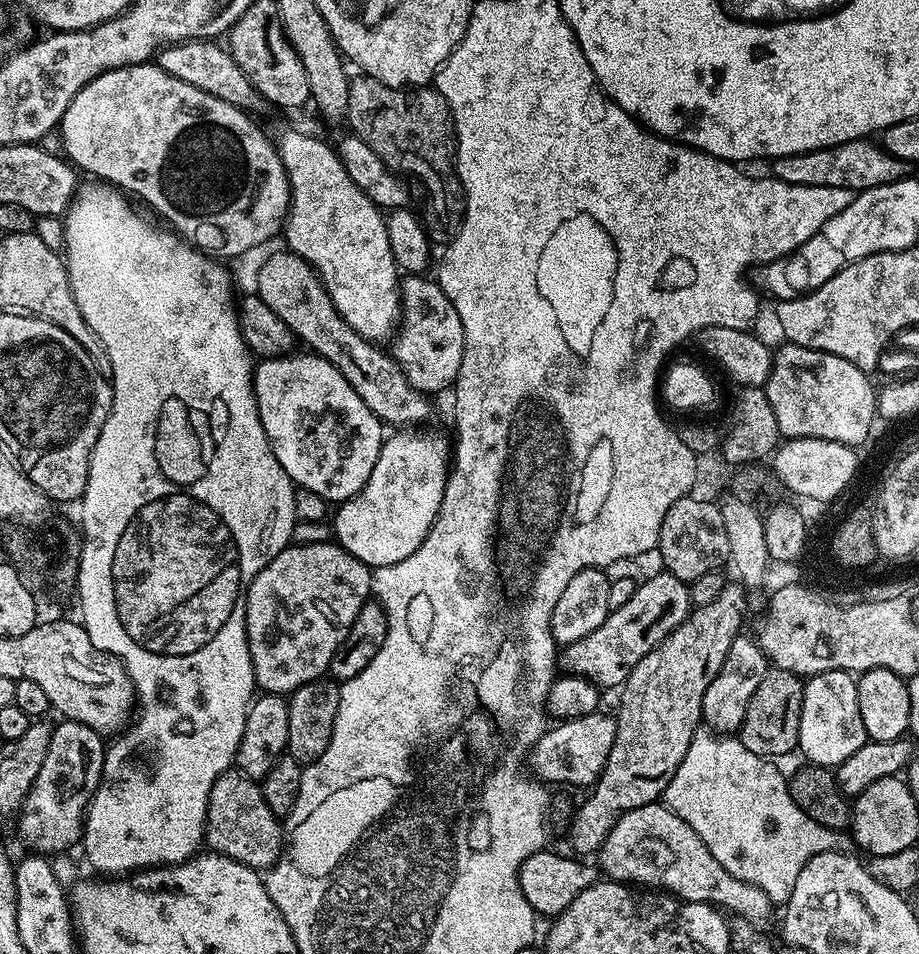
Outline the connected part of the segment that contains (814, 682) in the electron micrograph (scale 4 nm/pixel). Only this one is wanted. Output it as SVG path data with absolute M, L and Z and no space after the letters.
M830 670L807 677L798 726L798 752L809 764L838 766L866 743L862 714L858 714L858 690L853 673Z

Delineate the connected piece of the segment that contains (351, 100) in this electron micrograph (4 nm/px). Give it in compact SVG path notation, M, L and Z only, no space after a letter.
M357 75L348 86L348 114L346 124L351 131L382 162L401 177L413 176L422 187L428 191L428 209L422 212L422 223L428 233L429 240L433 242L447 242L460 233L464 221L464 197L460 187L460 180L456 177L456 125L452 122L452 114L448 110L448 103L441 92L435 87L421 86L405 91L403 88L391 88L378 82L373 76Z

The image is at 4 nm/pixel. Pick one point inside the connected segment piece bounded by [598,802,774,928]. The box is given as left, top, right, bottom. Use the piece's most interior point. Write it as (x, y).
(650, 846)

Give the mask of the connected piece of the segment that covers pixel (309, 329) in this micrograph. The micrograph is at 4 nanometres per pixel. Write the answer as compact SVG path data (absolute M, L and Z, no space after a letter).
M281 250L281 252L274 253L273 256L266 257L261 262L260 269L256 272L256 288L254 288L254 292L262 302L266 302L266 306L270 306L270 310L274 310L274 314L278 314L278 318L282 318L282 322L291 330L293 337L299 343L300 340L304 343L301 345L307 346L317 356L330 361L337 368L342 374L342 378L346 378L346 382L350 382L350 386L354 386L358 398L362 398L362 402L366 402L366 406L370 406L372 413L381 422L388 426L391 426L391 424L396 424L392 426L423 425L420 423L432 412L432 404L428 401L431 399L414 386L410 386L406 374L402 374L400 363L389 355L385 349L384 353L380 349L383 347L377 346L371 340L363 340L347 324L342 318L342 314L338 314L326 286L320 281L320 276L304 259L287 250Z

